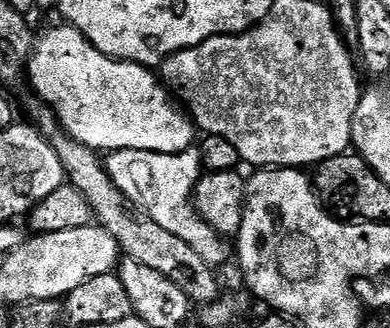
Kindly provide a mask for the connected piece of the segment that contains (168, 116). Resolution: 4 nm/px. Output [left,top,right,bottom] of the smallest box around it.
[28,27,195,154]

